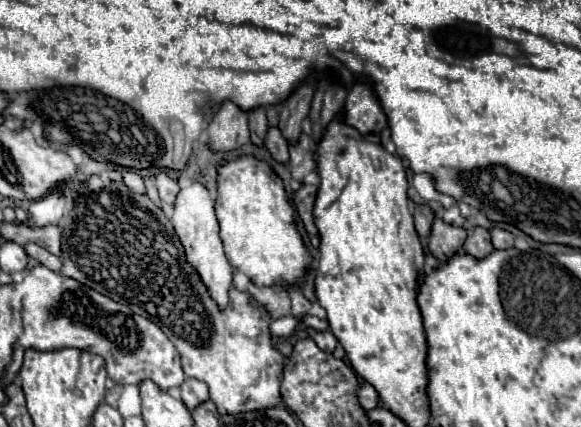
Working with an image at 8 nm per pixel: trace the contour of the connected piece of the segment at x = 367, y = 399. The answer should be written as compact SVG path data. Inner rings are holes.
M358 377L358 383L360 383L360 389L358 389L358 403L362 405L362 409L370 411L370 409L378 407L380 401L378 401L378 395L376 395L374 387L372 387L370 383L366 383L362 377Z

